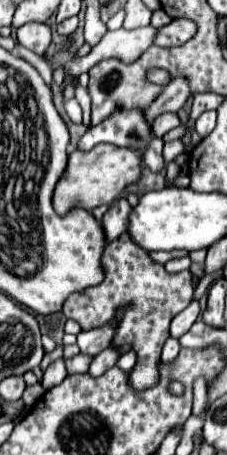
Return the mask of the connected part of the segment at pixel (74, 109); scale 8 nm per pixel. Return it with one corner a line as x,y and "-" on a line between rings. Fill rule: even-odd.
77,99
67,101
67,103
65,103
65,111
67,111
69,119
71,119
75,125
79,125
79,123
81,123
81,107
79,107

